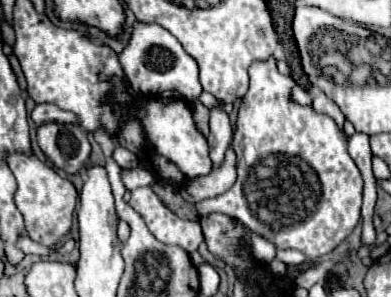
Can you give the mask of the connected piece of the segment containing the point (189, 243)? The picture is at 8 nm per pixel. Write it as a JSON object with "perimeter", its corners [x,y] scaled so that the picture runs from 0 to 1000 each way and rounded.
{"perimeter":[[[384,626],[348,633],[332,667],[332,694],[368,734],[384,781],[419,822],[445,822],[476,848],[496,848],[522,808],[506,747],[481,747],[440,721]]]}

